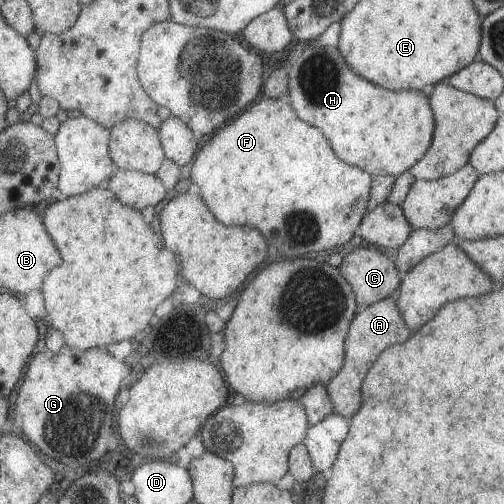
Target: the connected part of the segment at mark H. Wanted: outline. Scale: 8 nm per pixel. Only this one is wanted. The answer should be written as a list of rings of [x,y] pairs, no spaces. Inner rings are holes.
[[[306,43],[301,56],[288,67],[289,100],[304,121],[320,128],[331,141],[335,152],[347,164],[359,166],[374,177],[401,176],[414,167],[430,150],[436,131],[436,118],[429,95],[423,91],[394,91],[373,84],[357,74],[338,48]]]

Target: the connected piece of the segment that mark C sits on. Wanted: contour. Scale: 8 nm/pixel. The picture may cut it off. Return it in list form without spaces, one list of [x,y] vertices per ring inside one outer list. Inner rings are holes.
[[[375,247],[353,249],[344,256],[340,271],[355,289],[359,304],[367,307],[389,297],[403,277],[396,261]]]

